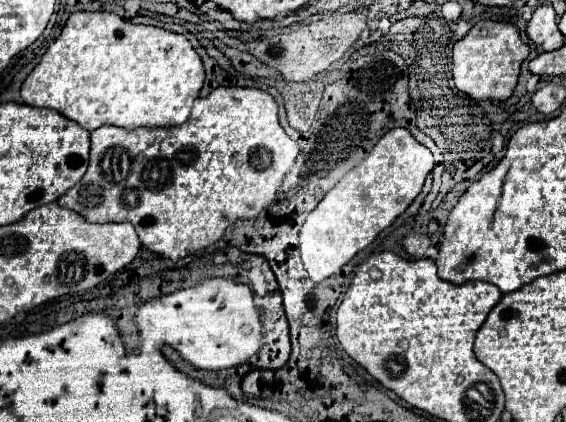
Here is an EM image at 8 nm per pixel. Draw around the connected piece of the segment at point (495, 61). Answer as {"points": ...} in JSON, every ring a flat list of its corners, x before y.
{"points":[[477,22,469,34,453,46,455,86,473,100,507,100,519,78,521,62,529,56,529,46,521,40,517,26,509,22]]}

